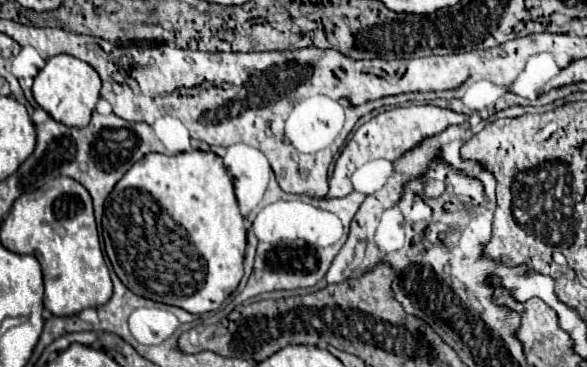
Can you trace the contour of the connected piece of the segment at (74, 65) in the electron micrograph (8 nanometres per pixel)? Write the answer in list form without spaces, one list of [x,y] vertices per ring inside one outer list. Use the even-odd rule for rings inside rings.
[[[59,54],[59,56],[49,58],[45,68],[35,76],[35,82],[33,82],[35,102],[53,120],[65,126],[73,126],[73,128],[83,128],[89,124],[95,104],[99,100],[99,90],[101,90],[99,74],[87,62],[69,54]]]

